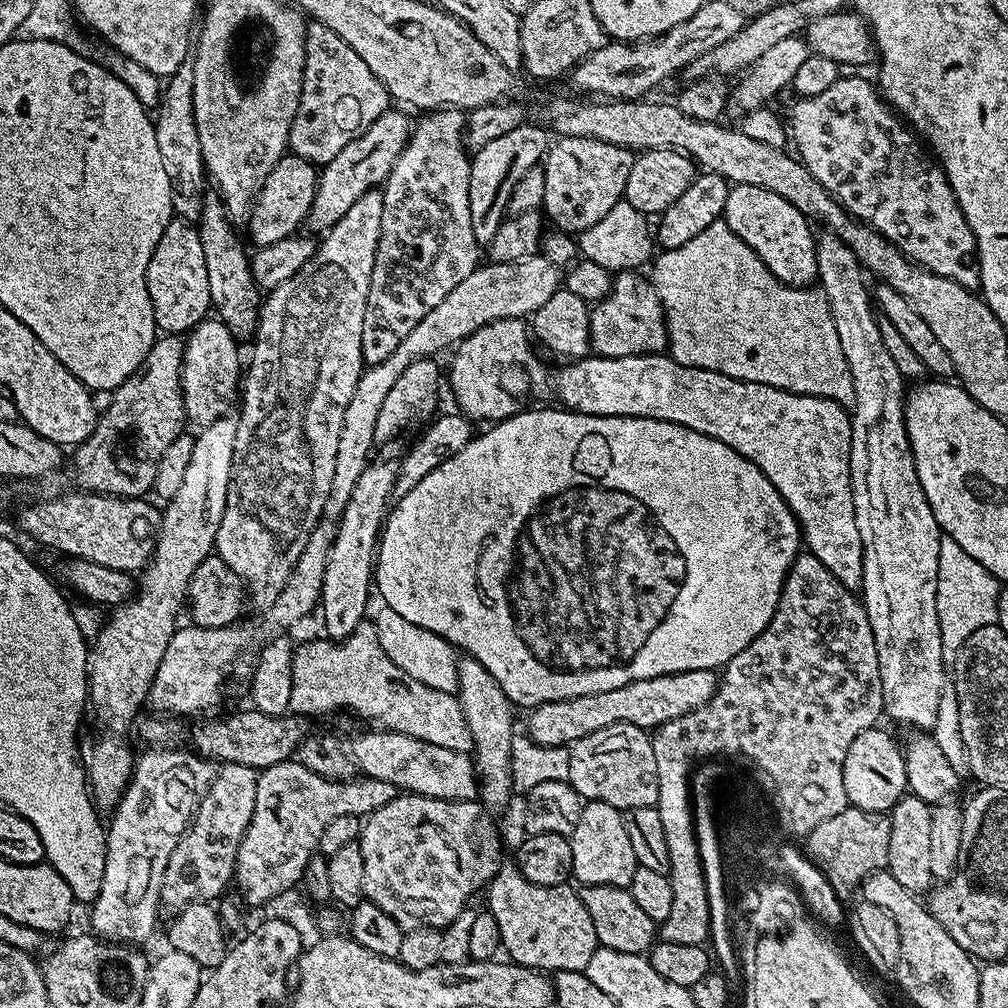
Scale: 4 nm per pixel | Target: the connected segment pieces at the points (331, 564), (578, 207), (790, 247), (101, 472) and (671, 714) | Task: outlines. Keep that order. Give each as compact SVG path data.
M392 456L369 459L362 470L362 478L354 482L350 502L342 510L342 518L336 526L336 537L330 546L328 566L322 580L319 611L324 611L323 635L333 642L344 640L366 618L368 595L374 592L374 561L378 551L378 537L390 511L390 501L400 460Z
M563 136L549 147L543 168L546 194L542 205L547 219L559 231L579 234L602 220L623 199L635 153L593 137Z
M737 184L729 187L729 197L726 198L726 204L722 219L728 224L766 267L776 275L783 284L790 284L793 288L802 288L811 285L817 279L816 275L816 236L812 232L813 225L807 216L804 216L786 198L774 194L774 190L762 190L762 186L746 186Z
M160 334L150 346L150 350L146 354L146 358L142 358L142 362L138 366L138 370L134 370L134 374L130 374L130 378L126 378L126 382L122 382L111 393L112 401L108 404L108 409L101 411L98 416L98 426L90 434L90 438L86 438L81 444L75 445L73 456L70 456L70 464L72 460L72 472L76 475L77 489L85 492L99 492L106 496L123 496L125 498L140 498L145 495L144 491L152 488L152 483L156 477L156 463L162 458L166 446L170 446L170 442L174 442L174 438L178 438L185 431L186 417L184 415L184 395L182 394L182 386L180 385L181 364L184 361L184 340L176 334Z
M703 668L642 678L593 696L538 704L531 713L533 716L530 735L543 745L571 746L577 740L586 738L586 734L594 734L594 730L606 730L615 724L633 724L645 730L655 730L674 718L682 718L682 714L698 710L698 706L706 706L717 687L717 673L713 669Z

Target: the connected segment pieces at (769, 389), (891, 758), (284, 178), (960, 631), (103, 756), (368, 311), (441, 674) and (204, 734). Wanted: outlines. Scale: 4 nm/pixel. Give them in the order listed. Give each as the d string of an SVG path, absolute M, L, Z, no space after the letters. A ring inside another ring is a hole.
M589 354L585 356L583 360L574 360L565 363L563 367L564 369L560 372L561 402L559 401L559 403L563 405L565 409L574 412L584 412L587 416L641 416L642 418L650 418L651 420L674 422L678 426L686 426L698 434L706 434L710 438L714 438L718 442L730 446L730 450L742 454L742 458L754 462L754 466L758 466L758 470L762 470L762 474L766 474L766 478L770 478L774 490L778 490L778 494L782 494L786 506L796 515L796 521L800 524L802 540L806 545L807 551L815 554L818 558L818 562L822 562L822 566L826 566L826 570L830 570L830 574L834 574L834 578L838 578L838 582L842 582L842 586L856 590L863 585L864 547L862 546L862 538L858 534L858 522L854 522L854 502L852 501L852 483L850 482L852 418L849 409L845 407L845 405L834 402L833 400L827 400L821 396L794 394L793 392L787 392L786 390L775 388L774 386L766 386L758 382L730 378L726 374L715 372L714 370L679 364L678 361L672 359L671 355L668 354L623 356L622 358L606 358L605 356Z
M882 728L866 730L850 742L850 754L846 754L844 763L844 785L851 807L887 814L905 796L908 784L905 753Z
M285 154L276 163L274 170L270 170L264 183L260 185L250 209L253 245L263 246L278 242L282 238L293 235L307 221L308 212L314 202L317 179L317 165L311 164L301 156Z
M941 535L938 550L938 626L942 630L942 650L945 657L955 657L956 652L982 626L990 626L996 622L996 607L1001 585L995 576L991 576L954 538Z
M235 415L221 416L195 433L190 466L182 477L178 494L163 505L156 549L139 573L138 591L131 599L111 609L104 629L96 636L96 645L91 645L90 704L96 707L96 716L104 723L104 733L97 738L86 759L88 791L97 809L115 810L132 780L134 752L132 756L132 748L124 735L128 724L135 722L140 707L148 704L152 680L158 674L170 638L176 633L180 607L185 607L190 578L197 566L213 555L232 481L236 421Z
M444 106L421 116L424 117L417 124L415 121L402 154L398 154L382 185L384 205L381 238L370 278L365 308L364 343L361 346L365 365L377 364L382 362L382 358L393 354L398 344L418 326L418 322L438 306L464 278L469 277L482 260L482 248L476 243L470 218L472 162L465 143L465 113Z
M384 606L381 612L374 616L378 642L390 662L398 666L398 670L406 670L410 678L418 678L422 686L430 686L430 690L439 692L459 693L458 652L449 640L444 640L438 634L426 630L422 626L414 626L414 622L406 622L398 610Z
M255 710L234 712L221 720L208 720L192 732L191 747L199 755L220 764L241 764L257 770L274 766L283 760L293 759L301 742L310 735L303 715L271 716Z

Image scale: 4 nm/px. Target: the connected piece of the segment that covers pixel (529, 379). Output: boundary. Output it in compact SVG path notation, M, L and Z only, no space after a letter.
M523 319L492 321L465 337L455 345L452 365L446 368L446 384L452 387L455 407L473 422L499 422L525 411L532 384L540 388L548 380L548 368L532 353L532 348Z

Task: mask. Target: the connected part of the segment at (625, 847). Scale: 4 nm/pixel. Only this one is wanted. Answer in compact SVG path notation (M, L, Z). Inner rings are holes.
M587 801L580 809L578 826L574 826L570 839L574 850L572 876L577 880L577 885L631 889L634 870L638 865L634 846L630 846L630 838L626 835L626 822L621 809L606 802Z

